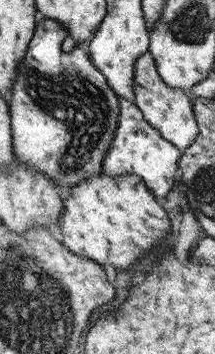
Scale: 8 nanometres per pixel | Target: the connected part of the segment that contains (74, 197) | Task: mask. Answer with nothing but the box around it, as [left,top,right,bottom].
[59,175,169,271]

